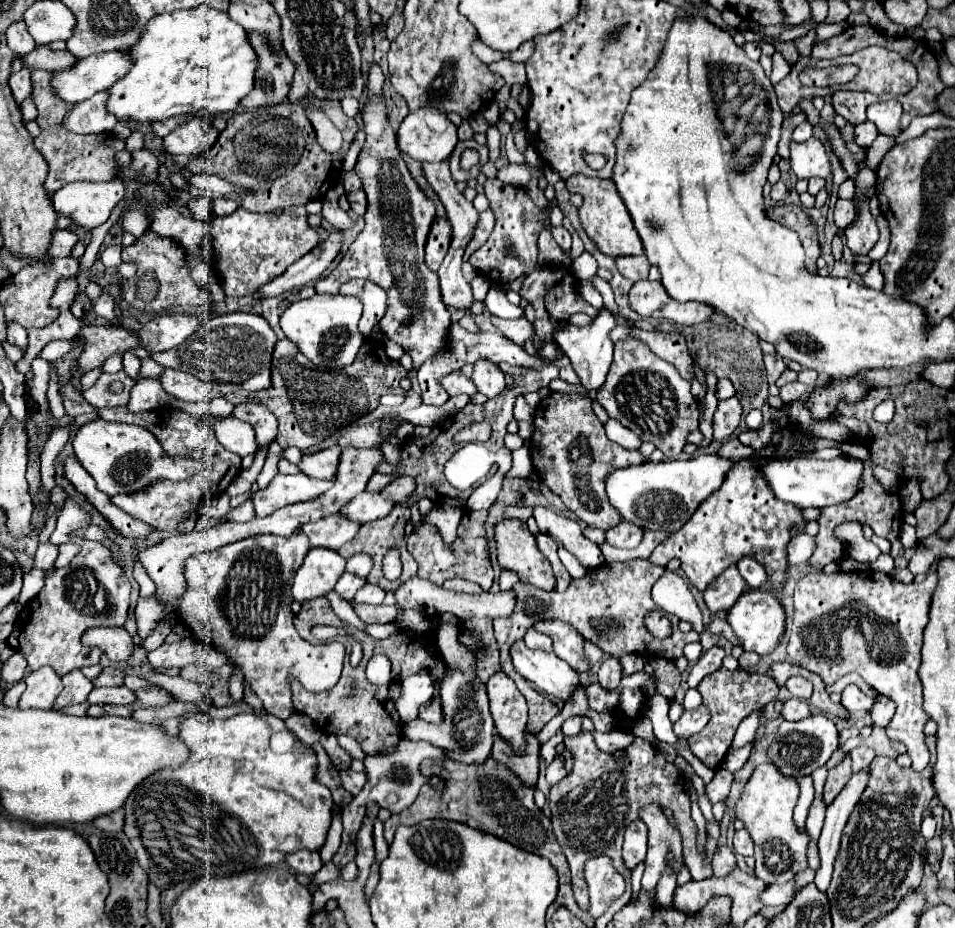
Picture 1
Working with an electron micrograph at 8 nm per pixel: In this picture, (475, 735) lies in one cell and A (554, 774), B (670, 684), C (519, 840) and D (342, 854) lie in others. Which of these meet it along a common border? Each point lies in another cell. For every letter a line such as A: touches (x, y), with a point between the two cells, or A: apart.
A: apart
B: apart
C: touches (469, 762)
D: touches (430, 743)

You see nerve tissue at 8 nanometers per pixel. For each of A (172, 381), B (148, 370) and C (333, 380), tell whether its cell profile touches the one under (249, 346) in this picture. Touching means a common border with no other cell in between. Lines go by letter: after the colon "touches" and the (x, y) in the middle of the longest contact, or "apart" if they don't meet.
A: touches (186, 372)
B: touches (153, 360)
C: touches (270, 366)

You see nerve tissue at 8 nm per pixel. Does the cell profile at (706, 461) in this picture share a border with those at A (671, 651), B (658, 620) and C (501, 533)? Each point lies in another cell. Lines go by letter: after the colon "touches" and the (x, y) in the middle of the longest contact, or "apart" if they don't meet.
A: touches (658, 531)
B: apart
C: apart

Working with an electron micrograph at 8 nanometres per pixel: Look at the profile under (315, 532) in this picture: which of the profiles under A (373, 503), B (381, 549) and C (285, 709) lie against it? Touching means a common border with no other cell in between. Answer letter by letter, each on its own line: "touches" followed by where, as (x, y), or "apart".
A: touches (349, 519)
B: touches (352, 538)
C: touches (308, 538)

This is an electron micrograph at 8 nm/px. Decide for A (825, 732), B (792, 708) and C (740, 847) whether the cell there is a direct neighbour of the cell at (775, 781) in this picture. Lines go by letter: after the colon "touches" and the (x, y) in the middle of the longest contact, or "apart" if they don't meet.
A: touches (782, 772)
B: apart
C: touches (751, 840)

